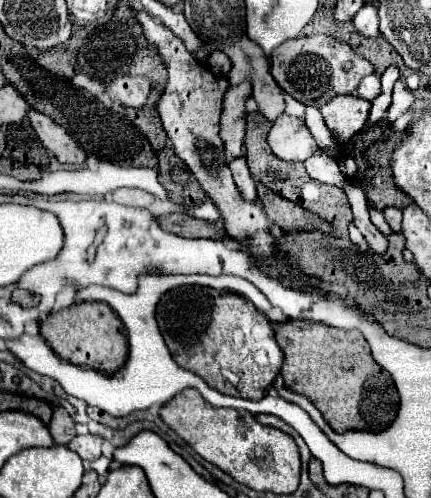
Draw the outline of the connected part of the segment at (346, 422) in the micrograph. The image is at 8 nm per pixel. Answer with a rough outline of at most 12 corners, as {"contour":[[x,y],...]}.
{"contour":[[277,325],[287,389],[329,427],[383,431],[391,375],[359,331]]}

